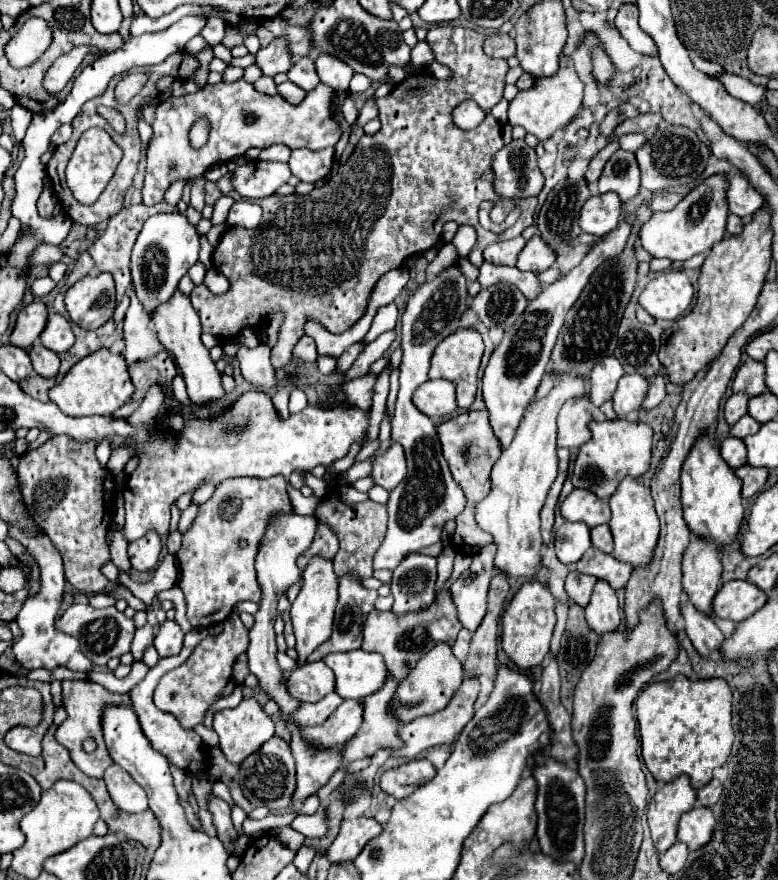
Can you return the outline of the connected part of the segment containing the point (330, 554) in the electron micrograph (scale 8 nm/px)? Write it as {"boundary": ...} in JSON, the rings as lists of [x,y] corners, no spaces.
{"boundary":[[[319,524],[317,526],[317,534],[313,538],[313,544],[299,556],[297,560],[297,566],[299,570],[305,570],[309,560],[315,558],[315,556],[323,556],[327,560],[333,560],[335,554],[339,550],[339,542],[337,542],[337,536],[331,532],[331,528],[327,528],[325,524]]]}

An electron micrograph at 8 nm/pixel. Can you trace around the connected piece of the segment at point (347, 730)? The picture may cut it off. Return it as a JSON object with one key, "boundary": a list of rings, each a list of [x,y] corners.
{"boundary":[[[343,700],[343,704],[319,726],[303,728],[305,740],[319,748],[345,744],[363,722],[363,704],[359,700]]]}

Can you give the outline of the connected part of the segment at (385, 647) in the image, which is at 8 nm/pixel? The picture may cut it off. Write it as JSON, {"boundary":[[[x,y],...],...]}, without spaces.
{"boundary":[[[461,554],[455,556],[455,568],[453,568],[451,578],[437,592],[435,602],[427,610],[405,612],[403,616],[397,616],[391,610],[387,610],[387,612],[379,612],[379,610],[369,612],[369,616],[367,616],[365,624],[363,624],[363,644],[361,644],[361,648],[367,650],[367,652],[369,650],[371,652],[379,652],[383,656],[383,660],[385,660],[391,676],[397,682],[403,680],[403,676],[417,664],[417,660],[421,656],[425,656],[439,640],[443,640],[447,644],[455,642],[455,636],[459,634],[459,628],[463,628],[463,626],[457,620],[457,608],[455,608],[455,604],[451,600],[449,586],[467,570],[469,564],[471,564],[469,556],[461,556]]]}

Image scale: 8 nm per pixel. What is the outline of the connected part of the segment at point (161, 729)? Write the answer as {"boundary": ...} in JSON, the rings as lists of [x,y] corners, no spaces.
{"boundary":[[[199,628],[199,630],[191,630],[189,634],[185,634],[185,644],[183,644],[183,652],[179,656],[171,656],[171,658],[159,658],[157,666],[151,668],[145,676],[145,680],[141,684],[137,684],[133,690],[131,690],[131,700],[133,700],[133,710],[135,714],[139,716],[139,722],[141,722],[141,728],[145,732],[145,736],[151,740],[151,744],[161,750],[175,766],[183,768],[183,770],[189,770],[189,772],[199,772],[205,768],[205,762],[207,762],[207,756],[203,754],[201,750],[201,738],[193,732],[193,730],[185,730],[181,728],[181,724],[177,722],[177,718],[173,714],[167,714],[167,712],[161,712],[157,710],[157,706],[153,704],[153,690],[157,686],[157,682],[161,680],[163,674],[167,674],[169,670],[181,666],[189,656],[191,652],[195,650],[195,646],[207,636],[207,628]]]}

